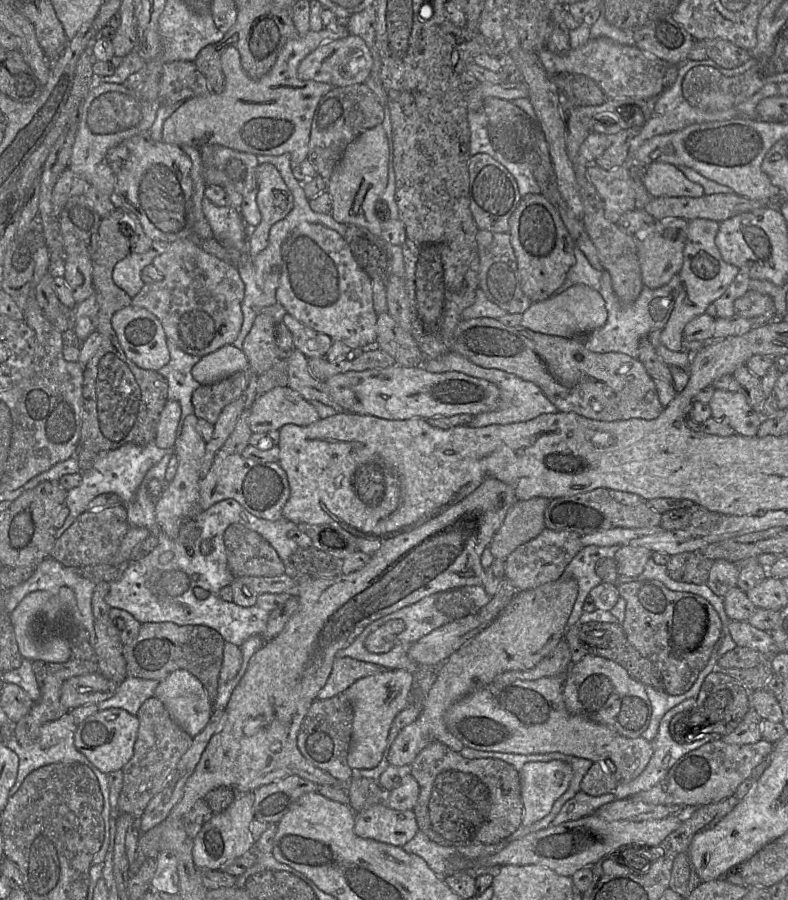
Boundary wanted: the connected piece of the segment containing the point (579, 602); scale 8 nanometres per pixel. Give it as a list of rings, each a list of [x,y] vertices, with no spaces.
[[[620,545],[583,547],[566,566],[559,579],[574,579],[578,584],[578,594],[567,620],[567,629],[579,624],[579,618],[583,613],[583,604],[589,596],[590,590],[602,583],[595,571],[598,561],[613,558],[621,547]]]

